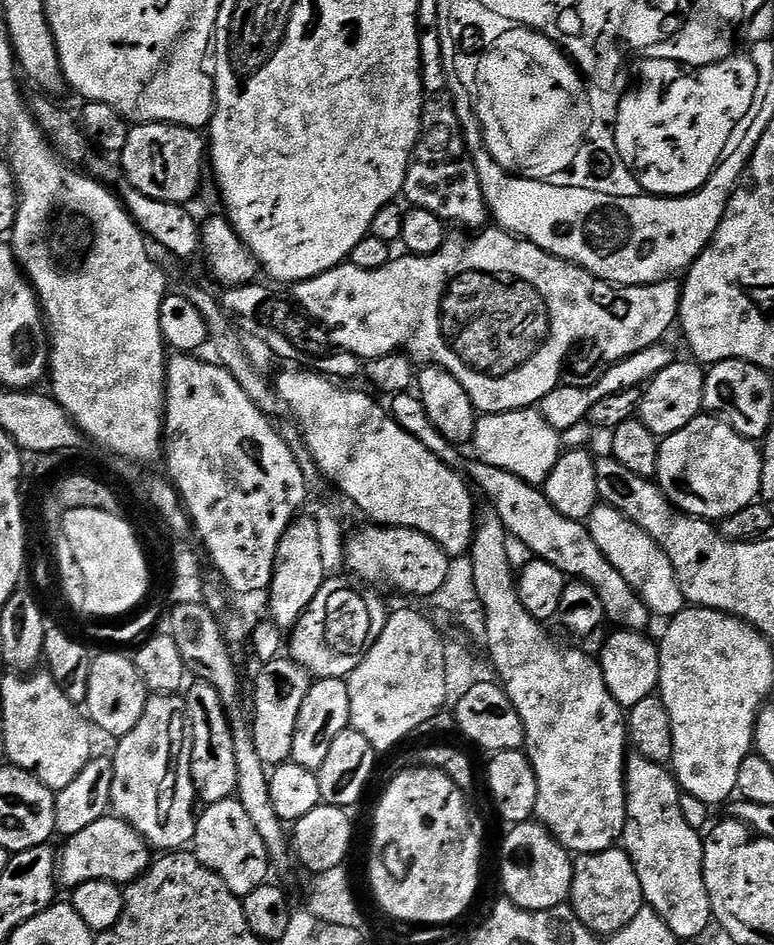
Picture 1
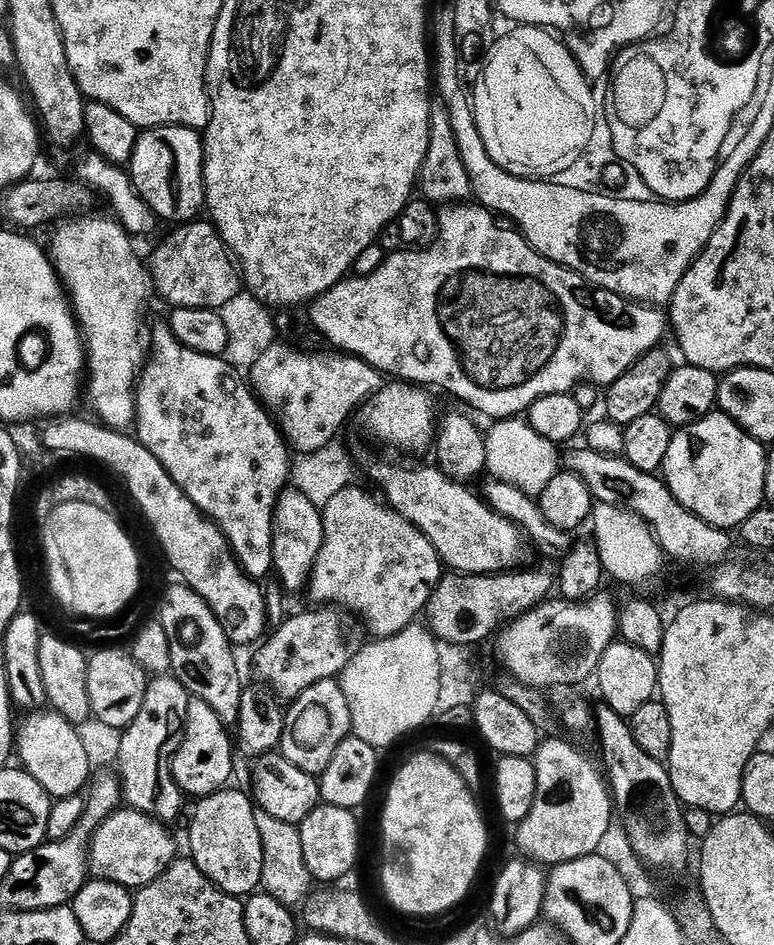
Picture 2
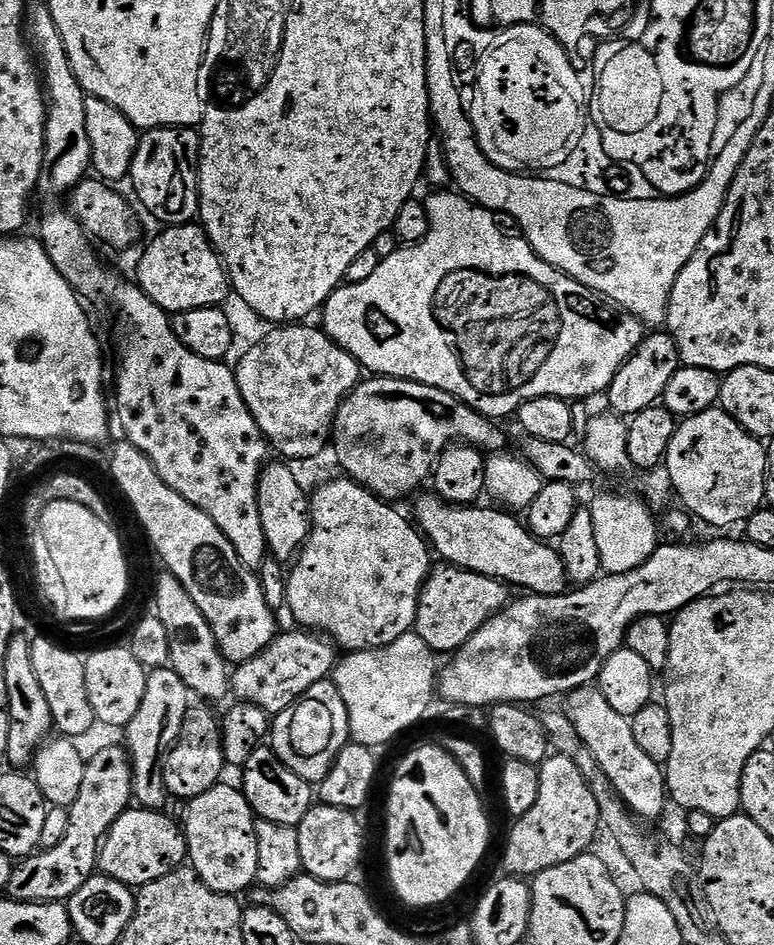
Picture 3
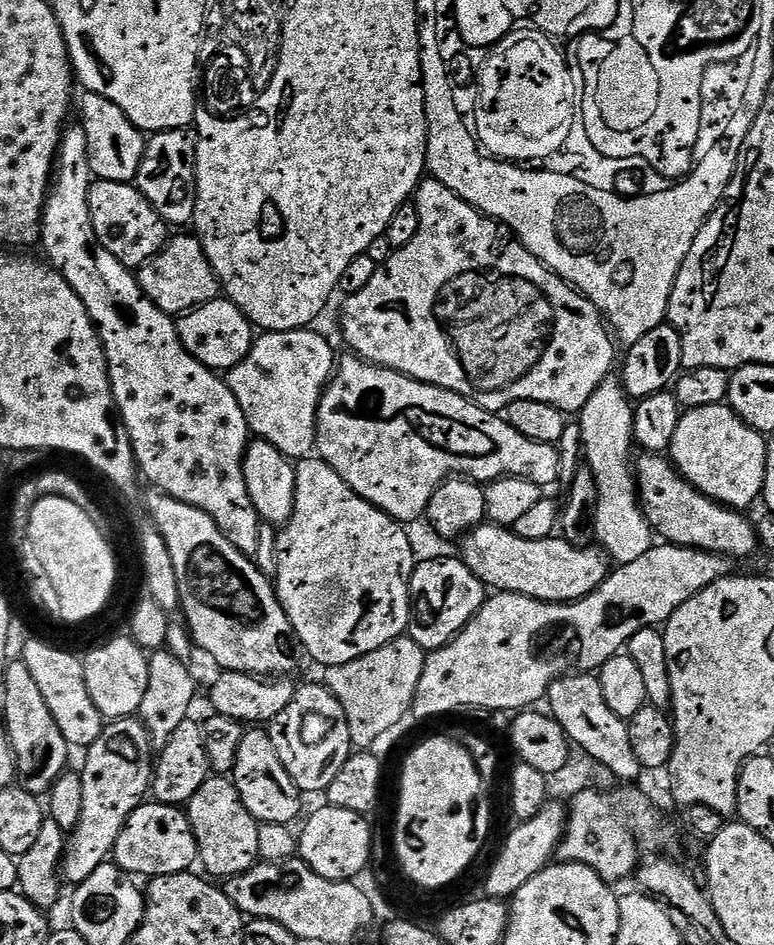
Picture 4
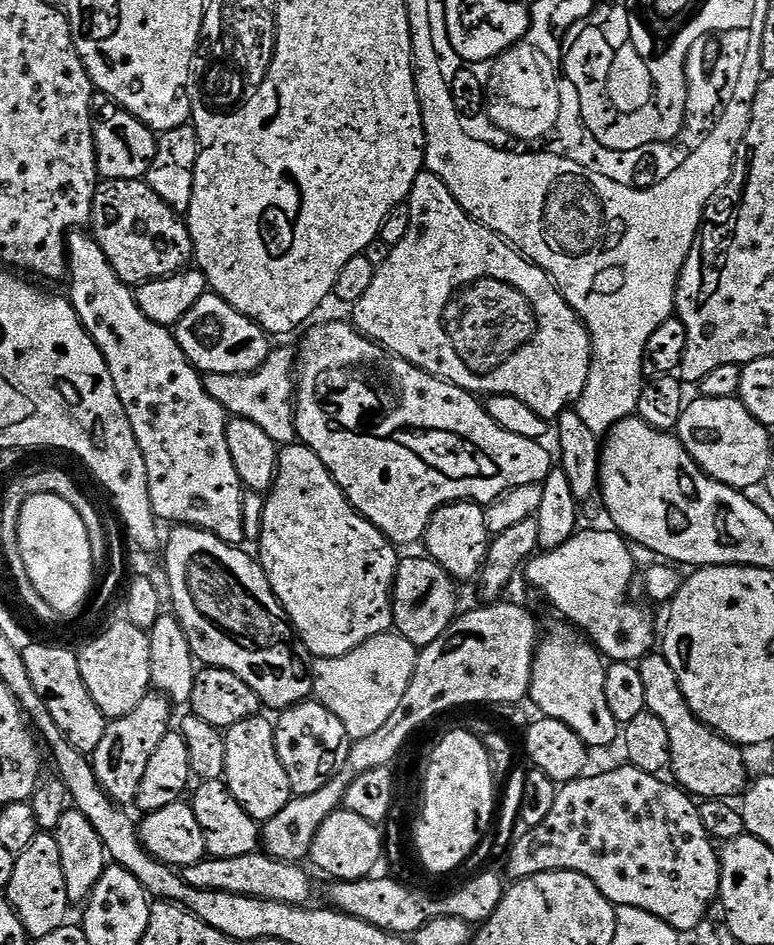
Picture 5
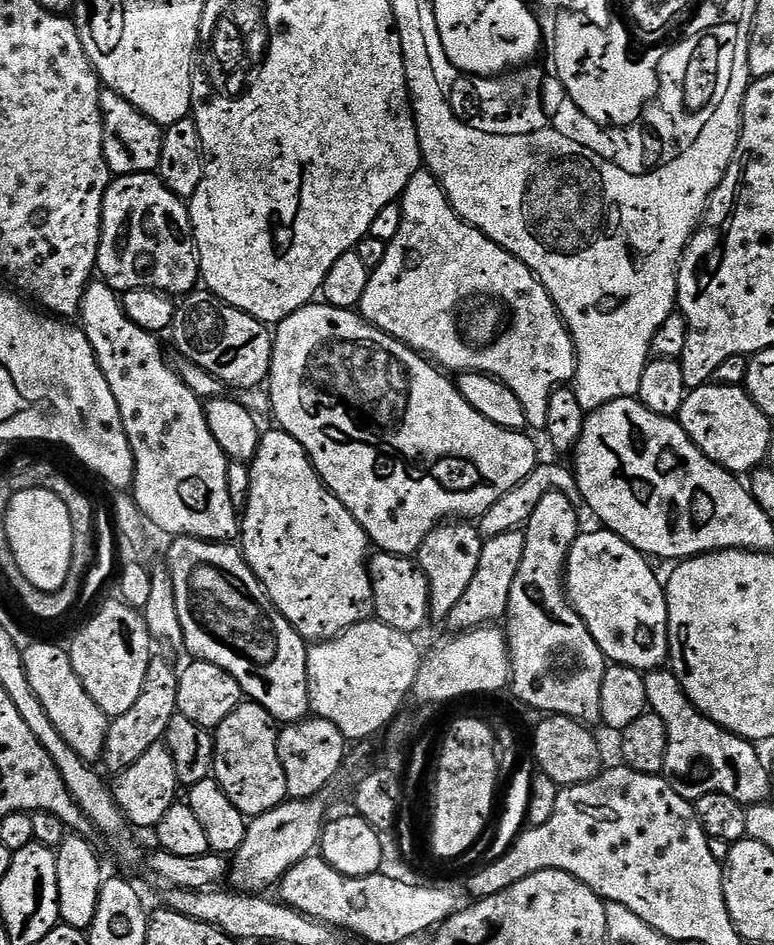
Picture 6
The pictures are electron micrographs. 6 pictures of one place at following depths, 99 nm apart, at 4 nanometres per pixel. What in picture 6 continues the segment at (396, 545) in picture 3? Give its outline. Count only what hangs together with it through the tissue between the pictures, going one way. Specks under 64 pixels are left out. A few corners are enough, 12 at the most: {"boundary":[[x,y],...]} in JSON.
{"boundary":[[261,435],[238,547],[308,642],[373,619],[370,541]]}

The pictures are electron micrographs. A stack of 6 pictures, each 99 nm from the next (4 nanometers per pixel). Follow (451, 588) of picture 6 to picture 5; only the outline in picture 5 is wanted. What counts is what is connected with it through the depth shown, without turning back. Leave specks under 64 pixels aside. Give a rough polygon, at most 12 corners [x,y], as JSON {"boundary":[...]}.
{"boundary":[[444,504],[423,551],[457,582],[475,581],[488,557],[484,508]]}

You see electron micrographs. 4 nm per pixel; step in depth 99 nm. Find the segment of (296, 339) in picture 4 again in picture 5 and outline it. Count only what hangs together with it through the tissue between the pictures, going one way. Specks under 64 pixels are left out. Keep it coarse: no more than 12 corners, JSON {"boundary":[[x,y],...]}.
{"boundary":[[298,356],[258,370],[207,373],[206,394],[278,446],[297,443]]}

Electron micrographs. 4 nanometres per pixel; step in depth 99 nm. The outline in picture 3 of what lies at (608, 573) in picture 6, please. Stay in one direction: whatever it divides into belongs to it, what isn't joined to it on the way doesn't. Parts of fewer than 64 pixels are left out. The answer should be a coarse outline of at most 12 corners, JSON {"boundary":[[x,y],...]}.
{"boundary":[[415,497],[431,551],[538,596],[565,591],[551,543],[515,515]]}

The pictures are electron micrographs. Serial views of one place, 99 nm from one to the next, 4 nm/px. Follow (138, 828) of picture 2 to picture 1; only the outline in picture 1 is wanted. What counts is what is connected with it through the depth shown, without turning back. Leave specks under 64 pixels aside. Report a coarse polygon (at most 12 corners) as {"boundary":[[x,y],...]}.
{"boundary":[[114,814],[63,843],[58,880],[127,886],[154,860]]}

